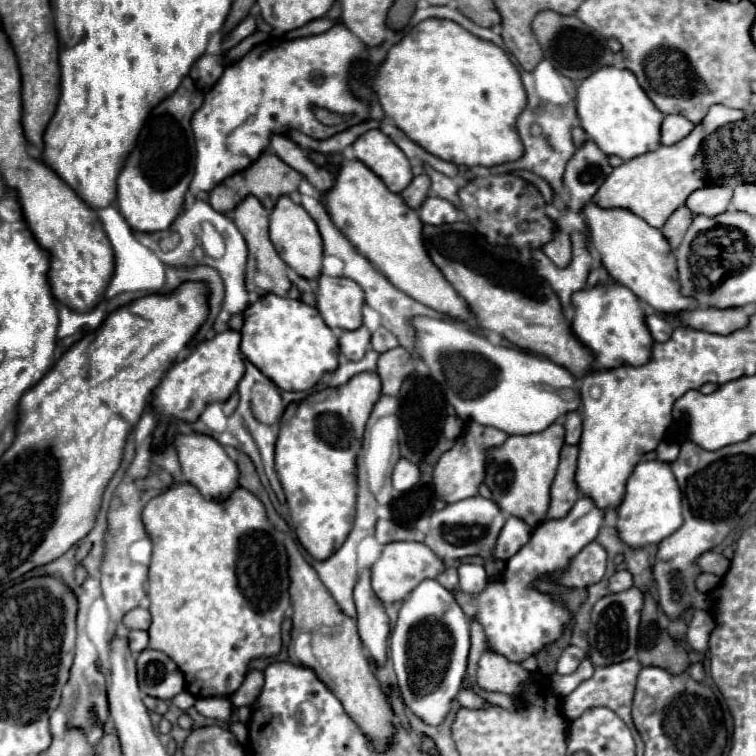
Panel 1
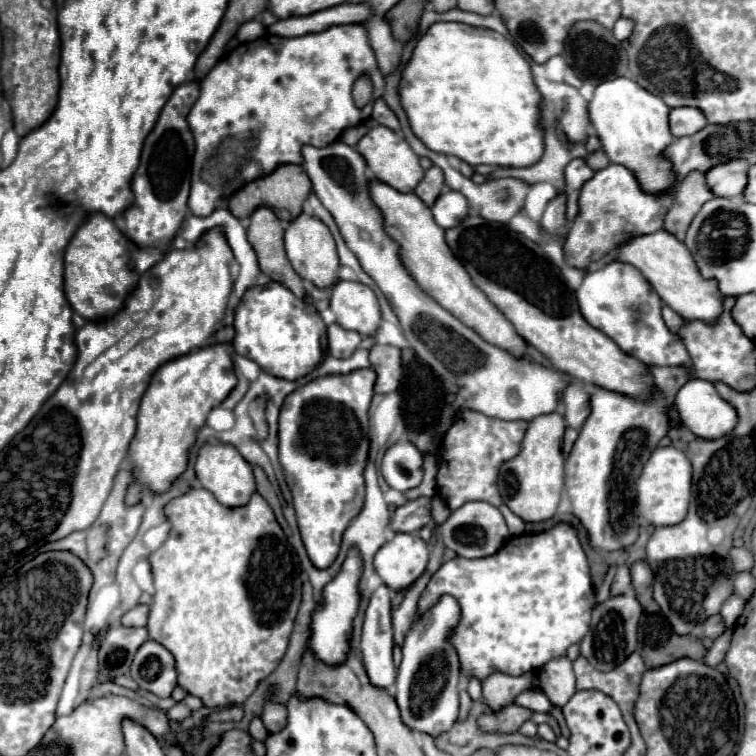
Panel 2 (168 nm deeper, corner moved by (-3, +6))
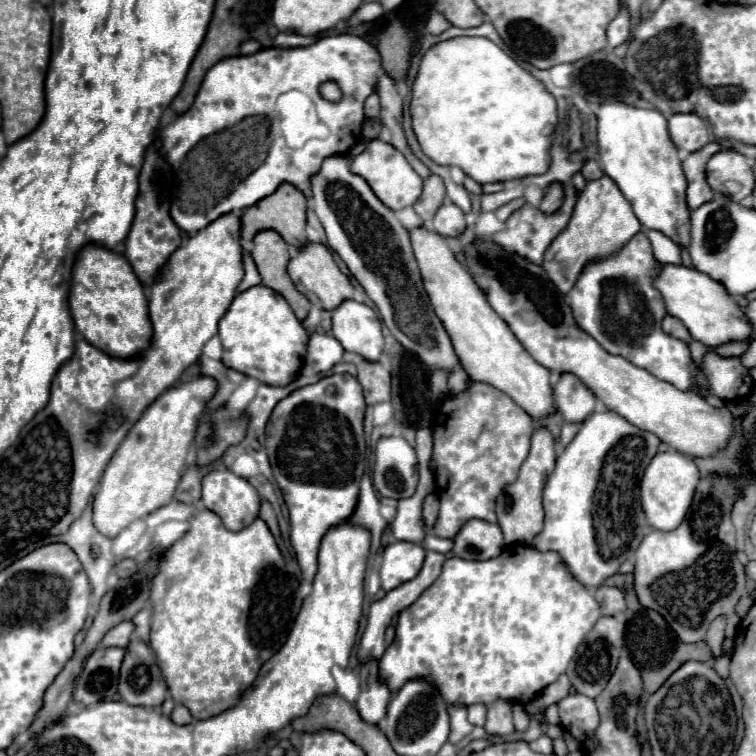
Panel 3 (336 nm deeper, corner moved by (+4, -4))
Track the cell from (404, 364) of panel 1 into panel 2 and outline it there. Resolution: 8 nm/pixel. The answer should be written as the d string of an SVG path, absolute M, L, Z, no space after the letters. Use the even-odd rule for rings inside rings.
M373 345L369 361L377 373L375 393L397 391L401 381L401 349L391 345Z

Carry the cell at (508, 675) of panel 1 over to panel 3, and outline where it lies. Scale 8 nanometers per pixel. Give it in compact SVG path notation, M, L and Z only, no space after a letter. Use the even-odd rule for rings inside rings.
M496 699L494 703L488 705L486 713L486 725L484 729L490 735L508 735L514 731L512 723L512 703L504 699Z

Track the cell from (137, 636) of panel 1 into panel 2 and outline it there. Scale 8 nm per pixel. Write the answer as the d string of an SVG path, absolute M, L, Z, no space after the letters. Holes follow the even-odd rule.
M113 625L101 643L103 647L99 647L99 673L109 679L127 675L133 655L143 641L147 641L145 627Z

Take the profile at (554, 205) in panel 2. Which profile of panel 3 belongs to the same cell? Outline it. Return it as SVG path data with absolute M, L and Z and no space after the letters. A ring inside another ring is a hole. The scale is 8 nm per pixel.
M552 183L552 187L548 187L548 191L546 191L546 195L544 195L544 199L542 199L538 209L542 213L546 213L546 215L552 215L552 213L556 213L560 209L562 201L564 201L562 185L560 183Z

